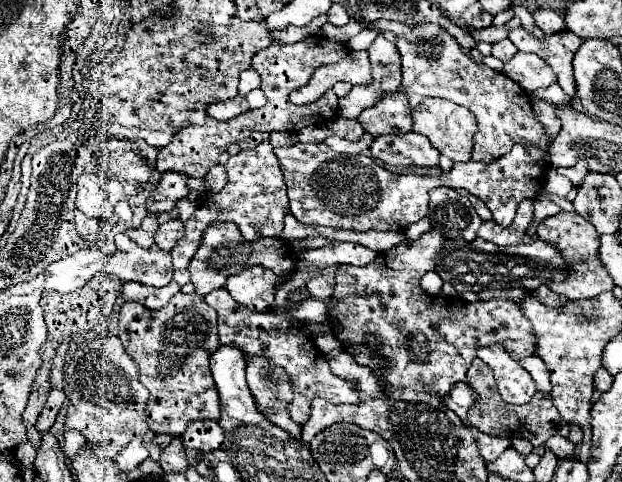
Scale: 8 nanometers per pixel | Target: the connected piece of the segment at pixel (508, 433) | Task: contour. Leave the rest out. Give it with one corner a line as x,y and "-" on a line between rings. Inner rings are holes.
476,358
472,362
472,366
468,368
466,374
466,382
468,386
472,386
472,390
476,392
478,402
474,402
474,406
468,410
468,424
484,434
490,436
500,436
500,438
526,438
530,440
532,446
542,446
550,436
568,436
570,426
560,418
558,410
554,410
554,404
550,402
550,394
542,394
536,392
534,398
530,400
530,404
524,406
514,406
514,404
504,404
498,390
496,390
496,382
492,376
492,370
488,364
484,364
480,358

